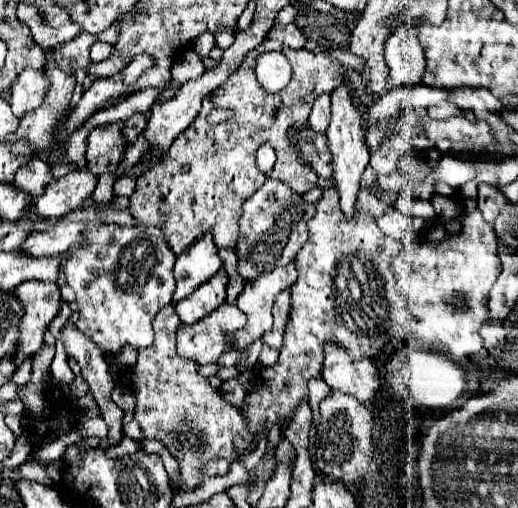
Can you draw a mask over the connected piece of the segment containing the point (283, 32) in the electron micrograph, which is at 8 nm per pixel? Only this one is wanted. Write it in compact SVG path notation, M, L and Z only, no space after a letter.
M296 23L274 25L274 27L268 31L268 37L280 39L284 45L288 45L288 47L292 47L292 49L300 49L300 47L304 47L304 43L306 43L306 37L304 37L304 33L296 27Z

